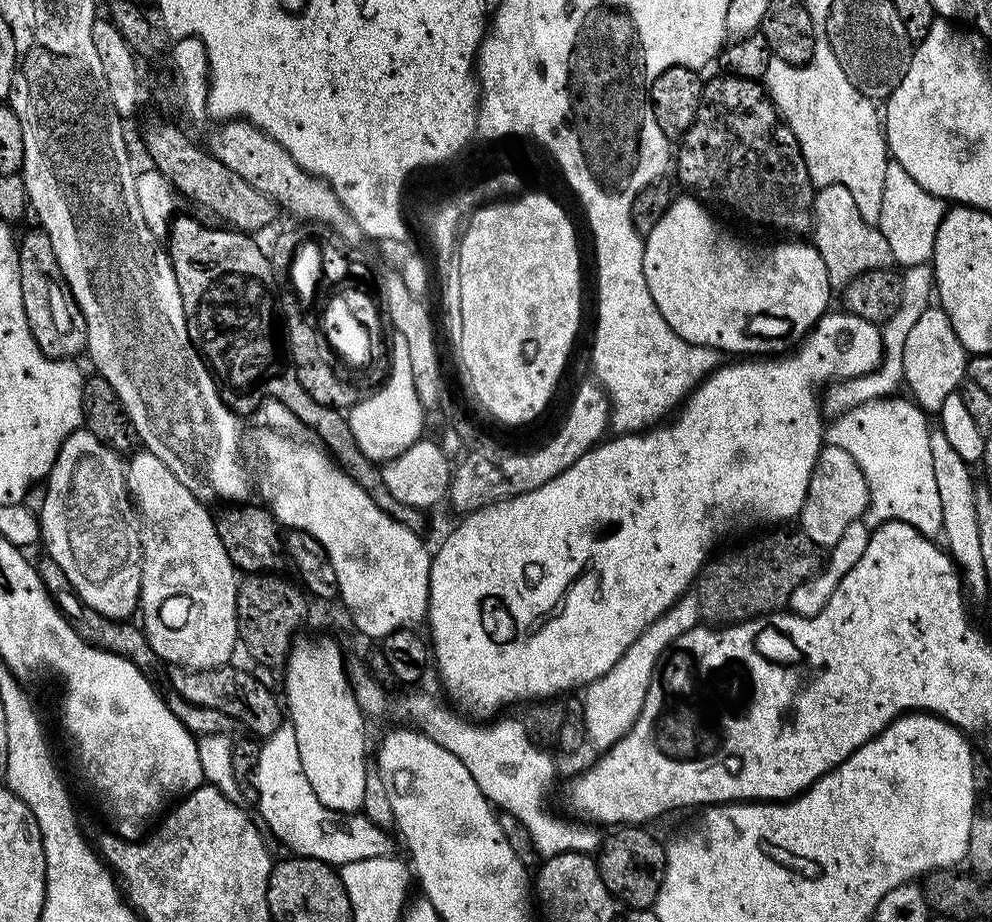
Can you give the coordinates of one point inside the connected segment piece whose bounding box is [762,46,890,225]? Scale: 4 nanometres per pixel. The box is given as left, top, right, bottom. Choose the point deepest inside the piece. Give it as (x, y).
(839, 130)

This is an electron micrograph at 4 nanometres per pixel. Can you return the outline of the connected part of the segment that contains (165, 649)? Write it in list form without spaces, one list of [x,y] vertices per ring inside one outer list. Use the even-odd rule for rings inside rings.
[[[147,450],[133,451],[131,456],[132,461],[129,459],[126,464],[126,479],[128,482],[128,491],[133,501],[138,505],[140,523],[142,525],[140,529],[140,537],[142,538],[142,578],[140,579],[140,602],[138,608],[141,613],[144,611],[142,629],[145,638],[149,640],[157,661],[163,662],[165,660],[168,666],[187,668],[194,672],[205,672],[211,668],[225,667],[231,661],[228,659],[231,658],[232,651],[238,648],[238,633],[236,630],[236,585],[238,583],[238,569],[232,565],[232,560],[226,554],[226,546],[222,546],[222,538],[216,529],[214,516],[211,516],[204,509],[205,505],[193,492],[186,490],[186,486],[182,486],[182,482],[178,482],[178,478],[174,478],[174,474],[170,474],[170,466],[166,466],[166,462],[162,462],[162,458],[158,458],[154,453]],[[177,598],[183,598],[187,601],[188,613],[186,614],[186,622],[182,622],[182,626],[172,628],[162,619],[160,611],[168,600],[175,600]]]

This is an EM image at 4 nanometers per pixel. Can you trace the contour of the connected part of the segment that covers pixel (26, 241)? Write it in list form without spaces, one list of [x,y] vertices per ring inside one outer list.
[[[28,232],[18,240],[20,254],[20,281],[22,282],[22,306],[26,306],[26,318],[30,322],[30,330],[44,354],[52,360],[72,360],[79,352],[83,353],[88,346],[86,322],[82,310],[76,304],[67,284],[64,283],[58,262],[54,258],[54,246],[50,246],[50,238],[37,232]]]

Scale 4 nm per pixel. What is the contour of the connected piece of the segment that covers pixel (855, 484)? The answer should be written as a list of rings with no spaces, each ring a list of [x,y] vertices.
[[[825,443],[821,447],[806,490],[804,505],[798,517],[799,527],[822,550],[832,548],[834,542],[838,542],[838,538],[846,534],[846,526],[863,517],[869,498],[866,474],[862,474],[858,462],[854,462],[854,458],[850,458],[850,454],[842,450],[842,446]]]

